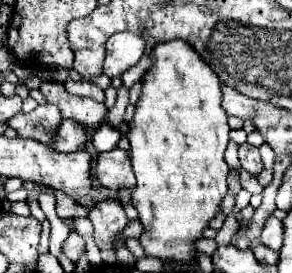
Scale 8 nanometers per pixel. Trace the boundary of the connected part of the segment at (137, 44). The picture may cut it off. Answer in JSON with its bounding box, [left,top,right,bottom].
[105,32,145,78]

